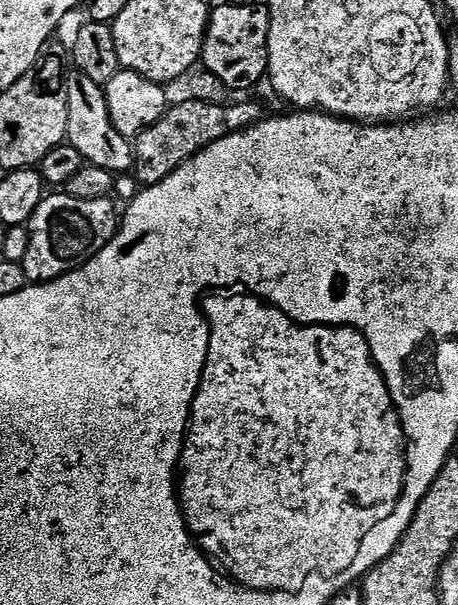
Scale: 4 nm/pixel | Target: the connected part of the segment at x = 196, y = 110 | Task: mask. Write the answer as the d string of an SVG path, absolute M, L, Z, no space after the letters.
M186 100L170 107L157 124L145 128L134 139L135 164L134 177L138 178L144 187L165 180L181 164L185 164L197 152L201 152L209 144L229 136L232 132L246 130L260 121L259 106L255 102L232 101L230 104L209 104Z

